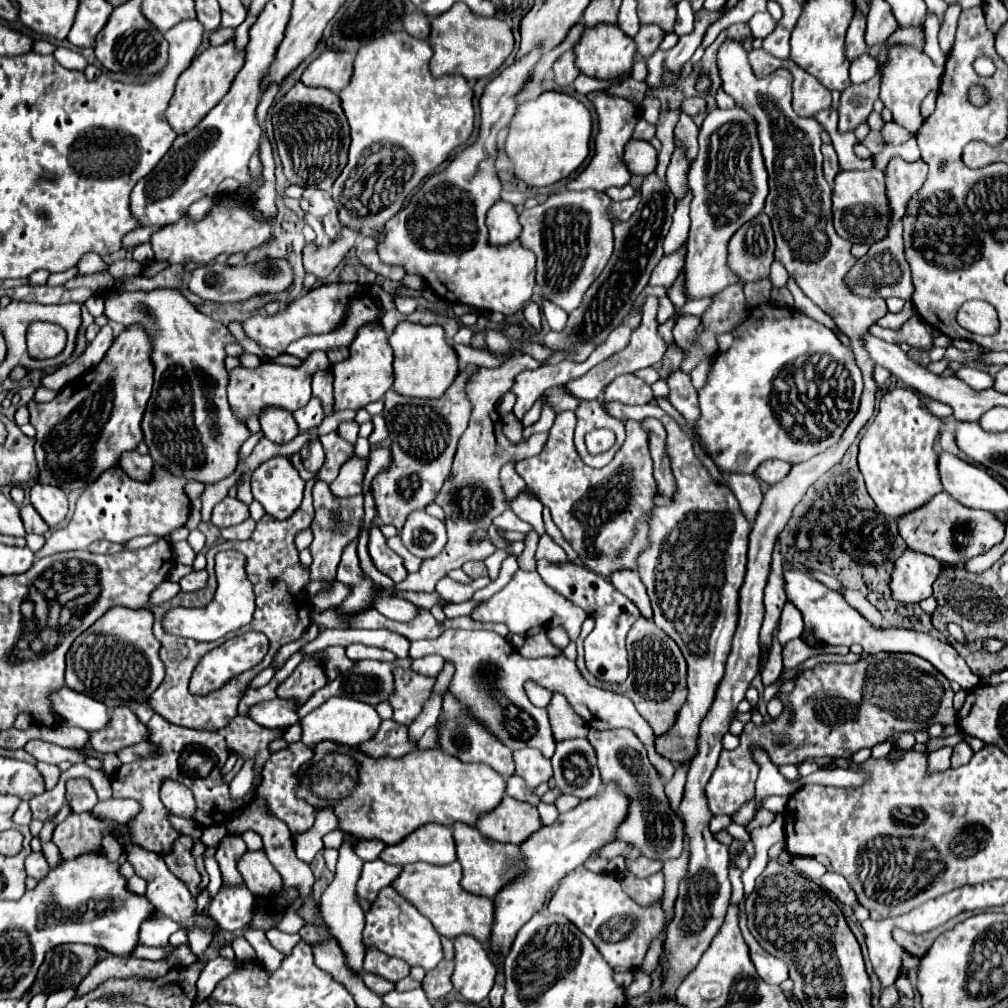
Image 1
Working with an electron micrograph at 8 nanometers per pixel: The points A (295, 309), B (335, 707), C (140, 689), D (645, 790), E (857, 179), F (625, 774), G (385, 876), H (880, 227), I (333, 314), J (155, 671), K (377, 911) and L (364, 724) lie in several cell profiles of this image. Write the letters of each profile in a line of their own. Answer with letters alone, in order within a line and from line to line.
A I
B L
C J
D F
E H
G
K

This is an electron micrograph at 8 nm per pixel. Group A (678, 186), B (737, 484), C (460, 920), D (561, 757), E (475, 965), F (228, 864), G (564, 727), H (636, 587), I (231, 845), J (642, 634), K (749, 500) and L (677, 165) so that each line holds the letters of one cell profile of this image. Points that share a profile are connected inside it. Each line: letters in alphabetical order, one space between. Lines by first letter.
A L
B K
C
D
E
F I
G
H
J

